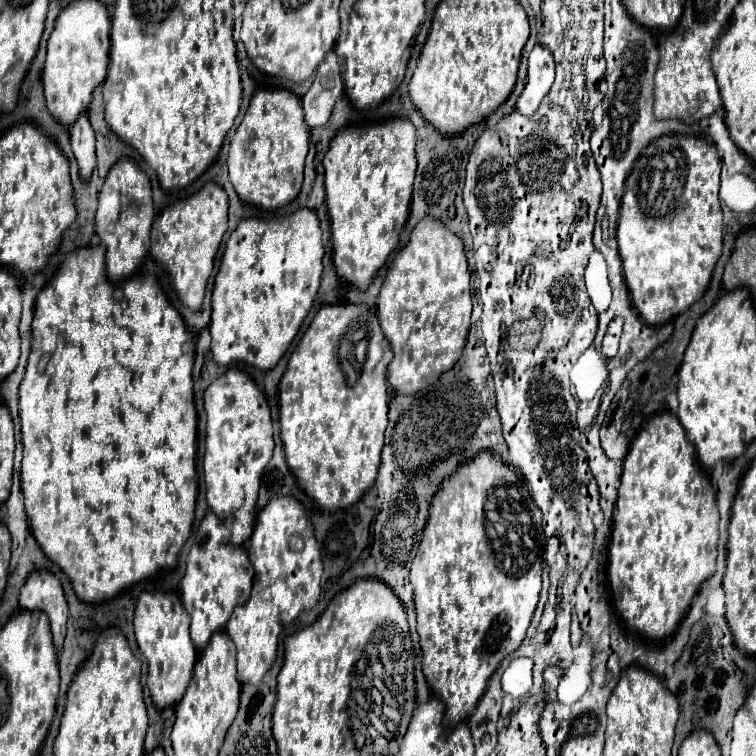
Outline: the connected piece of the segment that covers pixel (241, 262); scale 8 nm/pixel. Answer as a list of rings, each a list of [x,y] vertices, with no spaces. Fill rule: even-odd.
[[[301,208],[289,216],[273,220],[261,220],[261,218],[243,220],[227,240],[225,254],[215,278],[213,314],[209,324],[209,332],[213,336],[211,342],[213,360],[219,366],[227,366],[237,360],[251,364],[259,370],[275,368],[275,364],[281,360],[281,356],[287,352],[293,338],[297,336],[303,318],[313,306],[323,270],[321,258],[323,258],[323,246],[321,246],[319,218],[309,208]]]

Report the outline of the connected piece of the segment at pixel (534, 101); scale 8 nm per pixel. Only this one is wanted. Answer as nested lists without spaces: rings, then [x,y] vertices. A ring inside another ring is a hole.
[[[535,46],[529,54],[529,76],[523,94],[517,100],[517,110],[523,116],[535,114],[541,100],[555,80],[555,62],[545,46]]]

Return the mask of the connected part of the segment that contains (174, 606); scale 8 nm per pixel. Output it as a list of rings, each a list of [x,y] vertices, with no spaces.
[[[141,594],[135,610],[135,636],[149,662],[147,688],[157,710],[175,706],[185,694],[197,662],[197,648],[189,638],[189,616],[179,594]]]

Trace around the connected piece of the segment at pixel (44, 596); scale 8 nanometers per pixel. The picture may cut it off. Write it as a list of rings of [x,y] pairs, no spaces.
[[[45,570],[33,572],[25,586],[21,588],[19,596],[21,608],[23,610],[43,610],[49,616],[49,626],[53,632],[53,642],[55,650],[63,650],[63,640],[65,640],[65,630],[67,630],[67,600],[61,588],[61,582]]]

